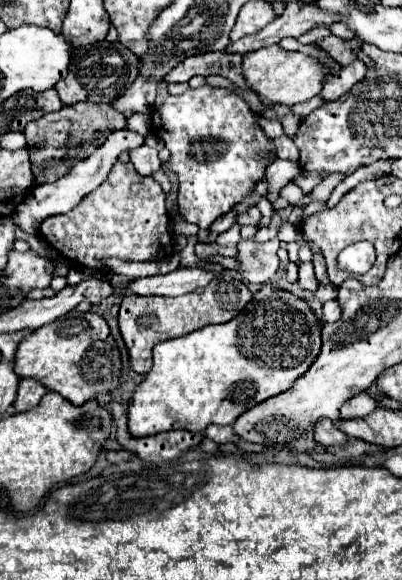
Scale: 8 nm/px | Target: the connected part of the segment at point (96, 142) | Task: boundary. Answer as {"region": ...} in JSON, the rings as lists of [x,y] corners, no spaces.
{"region":[[[76,103],[72,107],[62,107],[56,113],[46,113],[38,121],[30,121],[22,131],[26,135],[26,149],[30,151],[32,175],[38,185],[54,183],[58,177],[70,171],[70,165],[76,165],[80,159],[86,159],[86,149],[90,145],[100,147],[106,141],[106,135],[126,127],[126,119],[112,105],[106,103]]]}

